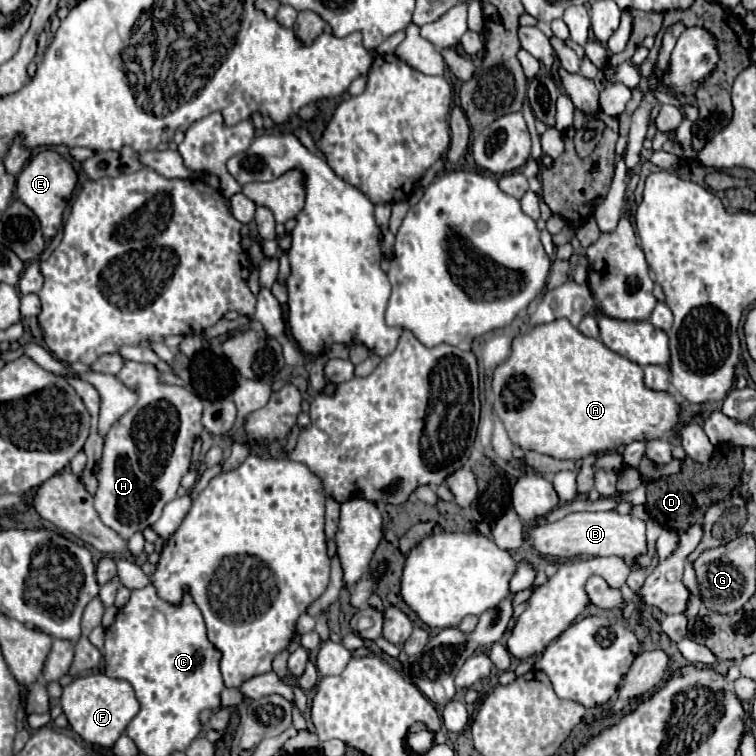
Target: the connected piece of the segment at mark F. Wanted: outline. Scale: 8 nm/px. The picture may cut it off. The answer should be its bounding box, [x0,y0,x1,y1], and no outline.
[61,673,139,747]

